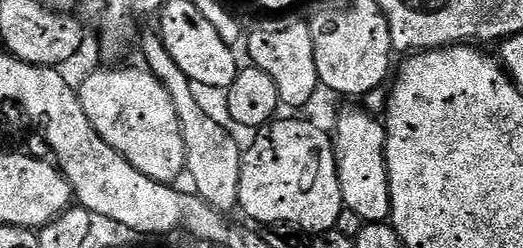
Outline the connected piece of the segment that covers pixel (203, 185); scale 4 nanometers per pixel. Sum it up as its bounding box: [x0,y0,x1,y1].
[163,75,242,213]

